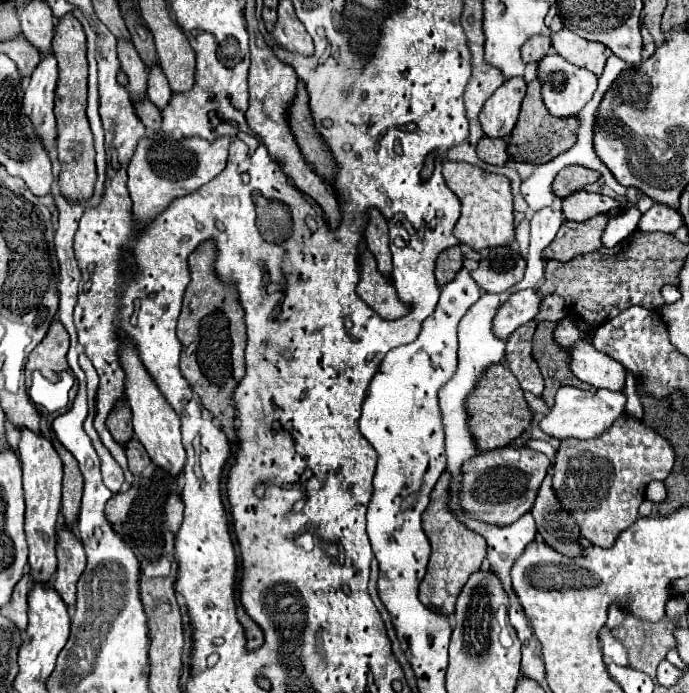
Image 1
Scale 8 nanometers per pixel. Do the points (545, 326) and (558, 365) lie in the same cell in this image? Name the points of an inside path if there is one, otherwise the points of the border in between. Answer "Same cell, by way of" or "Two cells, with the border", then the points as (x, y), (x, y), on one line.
Same cell, by way of (558, 362)

